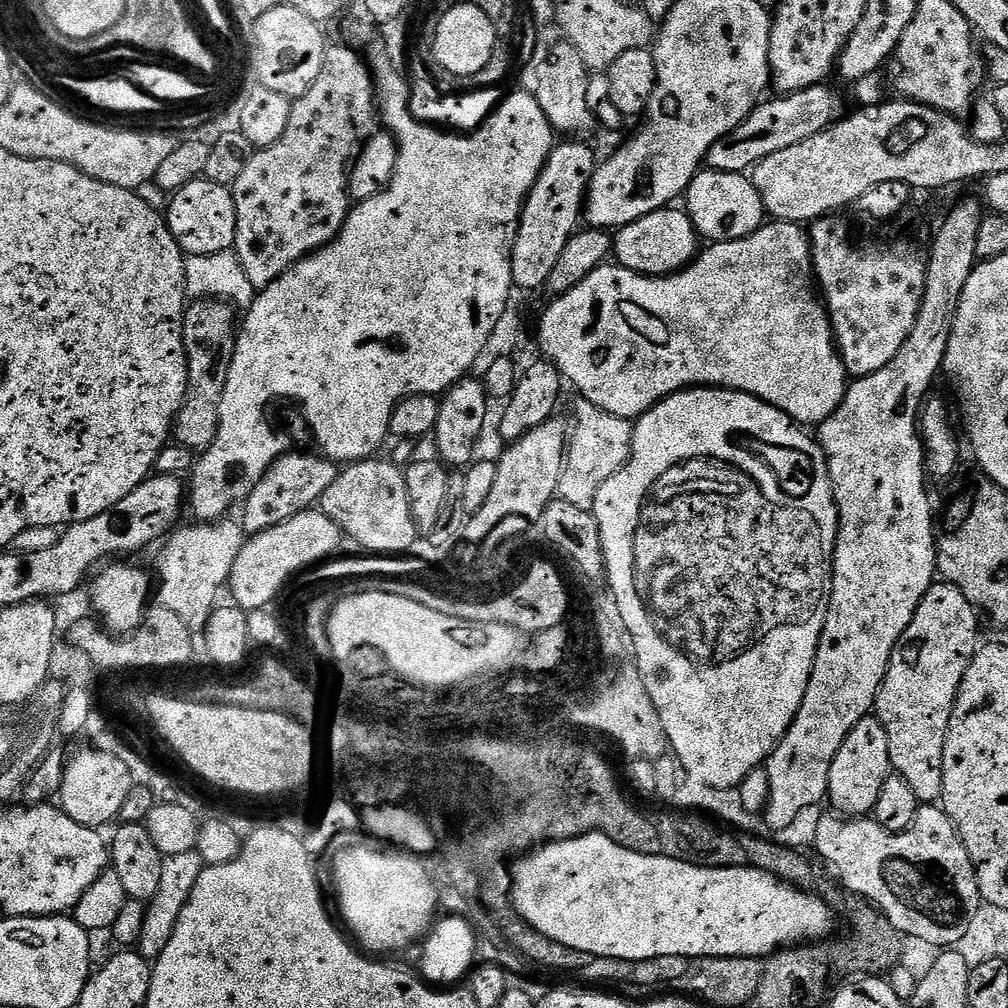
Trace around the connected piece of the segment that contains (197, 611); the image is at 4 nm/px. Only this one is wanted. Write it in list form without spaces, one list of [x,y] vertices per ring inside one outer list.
[[[232,518],[193,525],[171,533],[163,543],[156,568],[162,582],[160,604],[176,612],[194,634],[200,634],[206,629],[209,616],[217,607],[220,590],[225,589],[232,576],[234,562],[241,553],[246,533],[243,525]]]

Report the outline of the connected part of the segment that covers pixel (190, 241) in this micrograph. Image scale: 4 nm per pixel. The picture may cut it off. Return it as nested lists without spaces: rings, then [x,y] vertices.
[[[205,178],[190,182],[171,193],[166,204],[168,229],[188,256],[219,257],[236,243],[236,207],[232,189]]]

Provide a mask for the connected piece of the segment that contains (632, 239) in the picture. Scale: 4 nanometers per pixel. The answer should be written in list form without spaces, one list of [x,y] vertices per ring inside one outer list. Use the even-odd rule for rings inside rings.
[[[669,206],[646,214],[637,221],[619,229],[614,236],[614,256],[619,267],[629,268],[641,276],[670,276],[688,267],[698,255],[696,227],[692,225],[687,211],[680,212]],[[620,259],[620,260],[619,260]]]

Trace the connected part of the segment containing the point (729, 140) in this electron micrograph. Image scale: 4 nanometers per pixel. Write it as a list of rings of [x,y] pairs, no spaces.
[[[827,83],[815,84],[806,90],[777,95],[777,100],[765,99],[758,103],[736,129],[710,147],[707,167],[713,172],[744,174],[762,162],[762,158],[770,158],[770,154],[778,154],[778,150],[798,146],[798,142],[806,142],[806,138],[814,138],[814,134],[825,132],[846,112],[843,98],[828,87]]]

